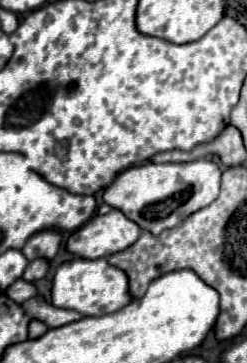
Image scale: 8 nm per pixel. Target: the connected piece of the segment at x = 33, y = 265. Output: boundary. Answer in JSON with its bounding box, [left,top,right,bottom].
[23,259,49,281]

